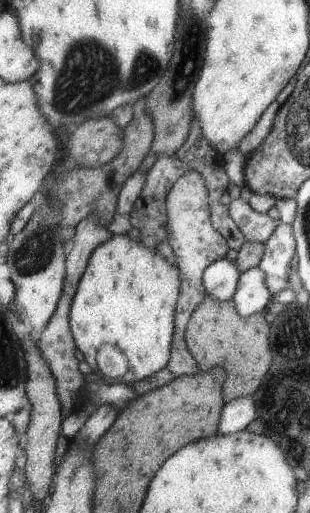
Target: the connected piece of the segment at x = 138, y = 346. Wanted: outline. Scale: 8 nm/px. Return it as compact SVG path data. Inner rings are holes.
M112 234L106 242L93 251L72 303L70 322L81 357L100 376L101 381L130 385L165 367L170 359L174 311L177 309L179 293L181 293L181 280L178 276L178 268L170 265L157 250L147 247L138 238L131 239L127 234ZM105 344L118 347L127 358L127 371L118 378L107 378L100 370L97 354Z

